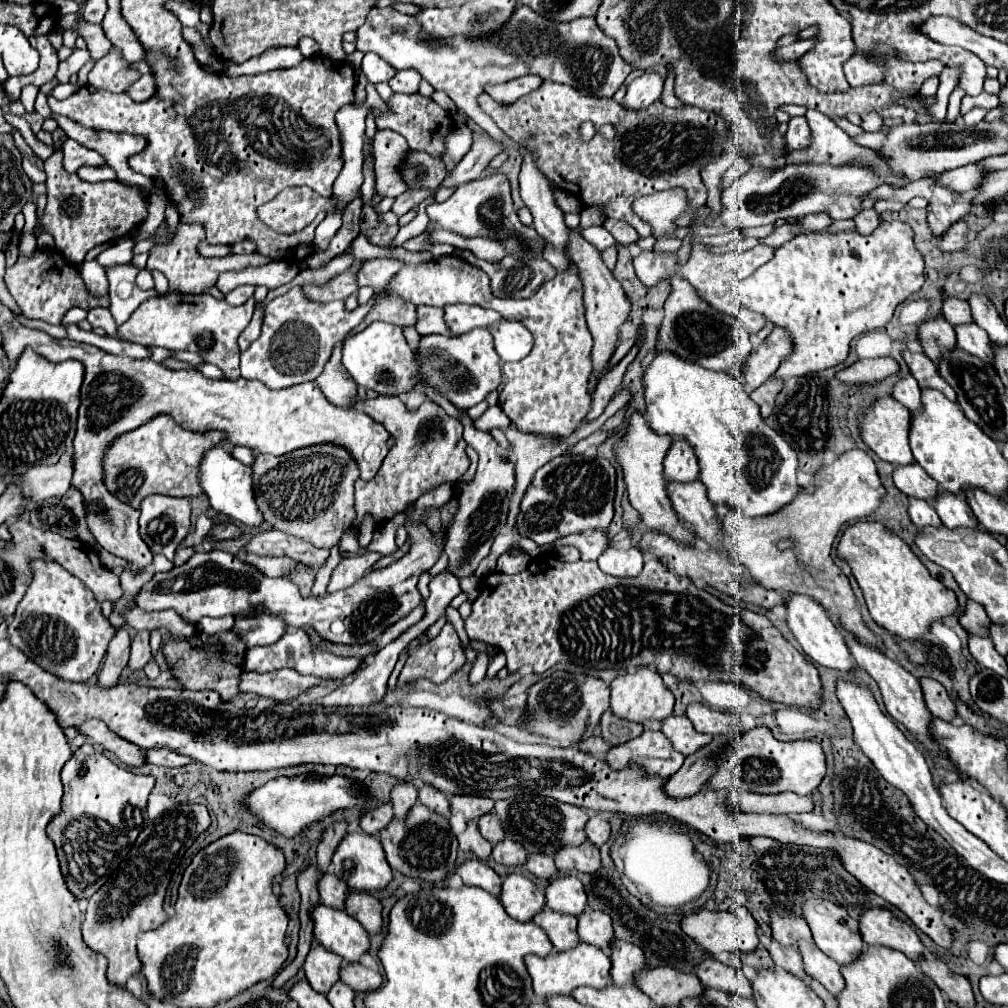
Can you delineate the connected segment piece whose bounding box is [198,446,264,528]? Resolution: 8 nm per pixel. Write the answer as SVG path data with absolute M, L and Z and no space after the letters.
M214 446L210 450L206 450L206 456L202 456L202 466L200 466L200 474L198 474L198 482L202 492L206 494L210 506L232 518L238 522L244 522L248 526L258 528L260 524L264 524L262 514L256 508L254 502L254 492L252 492L252 474L250 474L250 466L244 466L242 462L238 462L236 458L232 458L232 454L228 452L228 448L224 446Z

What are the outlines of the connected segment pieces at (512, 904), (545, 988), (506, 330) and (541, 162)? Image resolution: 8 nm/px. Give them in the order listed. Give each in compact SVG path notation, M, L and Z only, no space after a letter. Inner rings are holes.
M508 874L504 878L500 902L504 910L518 922L532 922L532 918L546 908L544 892L522 874Z
M580 942L576 948L572 948L568 952L558 952L548 958L538 958L534 954L528 954L524 958L524 962L534 980L534 994L544 1000L548 1000L550 996L570 996L572 990L578 986L590 986L590 988L602 990L612 984L608 954L602 952L600 948L584 944L584 942Z
M502 318L498 324L492 324L490 334L494 336L494 346L502 362L522 360L532 348L532 334L522 322Z
M544 80L538 90L522 96L522 100L516 100L514 104L498 104L496 100L490 100L486 92L478 96L478 106L496 122L498 128L502 128L512 140L518 144L524 144L532 154L538 164L538 168L562 190L572 192L574 196L582 198L586 206L606 206L604 212L610 218L628 222L638 236L650 236L650 226L642 222L638 216L632 212L632 202L640 196L654 194L658 190L668 190L682 186L688 192L690 204L694 208L702 206L706 202L706 188L700 180L700 168L710 162L714 156L722 152L722 140L728 136L728 122L722 120L720 116L694 108L694 106L682 106L682 108L668 108L662 102L654 102L646 110L624 110L618 102L612 98L592 98L584 96L578 90L562 84L554 84ZM582 122L594 122L594 126L602 126L606 122L614 124L618 128L618 134L610 140L604 140L602 136L594 136L590 142L580 142L578 138L578 126Z

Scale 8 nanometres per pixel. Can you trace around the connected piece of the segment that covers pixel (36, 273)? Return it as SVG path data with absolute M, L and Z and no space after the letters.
M36 250L32 258L18 258L18 262L12 268L6 268L4 282L6 282L6 288L12 294L14 302L18 304L18 308L22 310L22 314L26 318L44 320L54 326L60 326L64 314L72 306L82 306L88 310L92 306L110 304L108 298L102 298L102 300L92 298L86 292L84 282L80 278L80 274L76 272L76 268L70 262L62 260L56 250Z

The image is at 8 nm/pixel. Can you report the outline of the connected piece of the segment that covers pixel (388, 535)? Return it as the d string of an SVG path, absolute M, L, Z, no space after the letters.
M398 514L394 518L394 524L390 524L390 520L386 524L380 524L374 530L372 544L370 544L370 548L366 548L366 552L378 552L382 556L392 556L398 550L398 546L394 542L394 534L396 534L396 528L402 524L404 524L404 514Z

